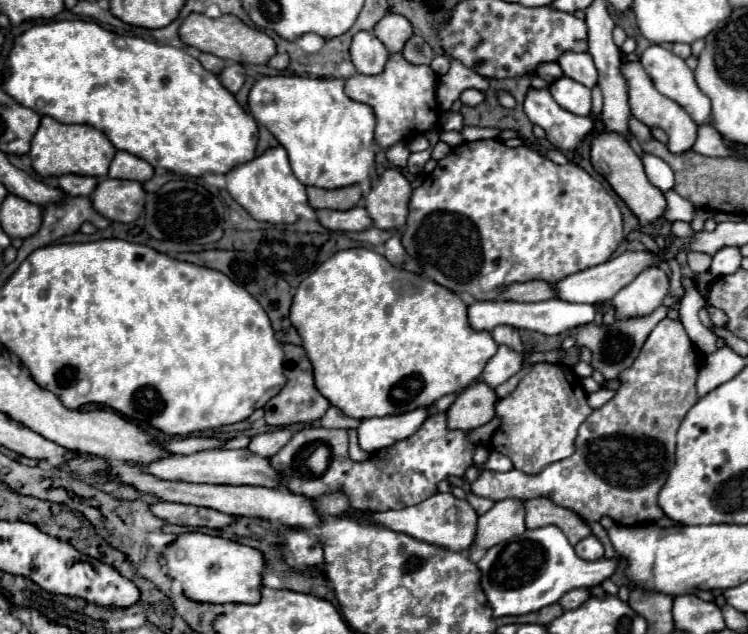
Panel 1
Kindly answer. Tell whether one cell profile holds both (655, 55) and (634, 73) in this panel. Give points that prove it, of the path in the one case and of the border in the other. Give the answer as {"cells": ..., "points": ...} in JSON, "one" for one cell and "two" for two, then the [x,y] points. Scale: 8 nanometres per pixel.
{"cells":"two","points":[[639,61],[652,79],[656,90],[680,104],[697,125]]}

